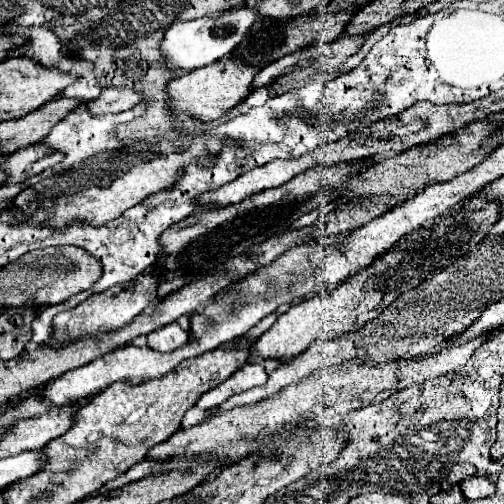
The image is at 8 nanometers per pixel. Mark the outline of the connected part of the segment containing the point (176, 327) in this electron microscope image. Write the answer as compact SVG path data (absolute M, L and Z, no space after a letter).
M172 322L172 324L168 324L168 326L162 326L160 330L150 332L150 334L146 336L146 340L148 340L148 346L150 346L152 350L168 354L168 352L174 352L174 350L182 348L184 344L188 344L190 338L188 338L188 332L184 332L184 330L180 328L180 324Z

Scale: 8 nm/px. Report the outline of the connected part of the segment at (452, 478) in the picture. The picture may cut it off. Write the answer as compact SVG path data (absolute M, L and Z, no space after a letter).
M470 462L456 464L456 466L452 468L452 472L448 474L448 484L450 484L450 486L456 486L456 484L460 484L460 480L466 480L466 478L470 478L470 476L476 476L474 464L470 464Z

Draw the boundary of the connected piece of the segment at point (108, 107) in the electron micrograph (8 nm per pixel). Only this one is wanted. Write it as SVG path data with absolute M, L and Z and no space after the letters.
M106 88L100 92L98 98L90 100L86 104L88 112L94 116L100 114L116 114L134 108L140 102L140 94L132 92L128 88Z

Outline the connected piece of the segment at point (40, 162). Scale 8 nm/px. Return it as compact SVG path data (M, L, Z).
M32 144L26 148L16 150L14 154L10 154L4 162L4 172L6 172L6 186L10 184L20 184L36 174L40 174L42 170L58 164L62 160L60 152L54 152L42 144Z

